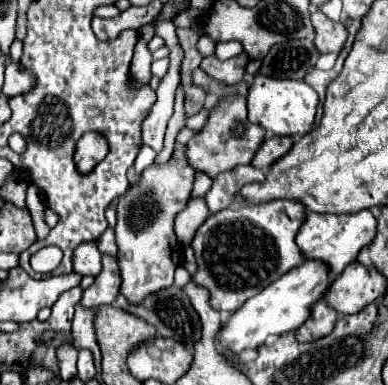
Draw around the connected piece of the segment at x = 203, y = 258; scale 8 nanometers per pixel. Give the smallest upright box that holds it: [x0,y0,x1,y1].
[191,200,307,312]

